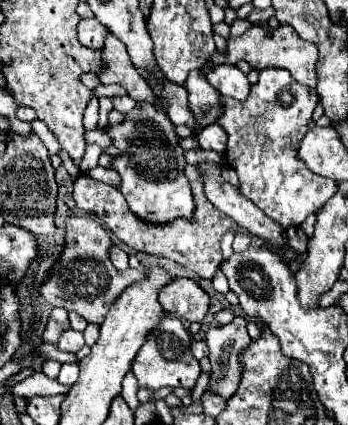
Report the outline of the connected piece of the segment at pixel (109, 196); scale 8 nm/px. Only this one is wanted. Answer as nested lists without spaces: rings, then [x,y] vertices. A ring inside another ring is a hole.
[[[185,165],[185,177],[189,179],[191,183],[191,193],[193,193],[193,201],[195,201],[195,211],[193,211],[193,219],[175,219],[175,221],[169,221],[169,223],[147,223],[143,219],[139,219],[127,205],[125,197],[119,193],[119,189],[111,187],[111,185],[105,185],[105,183],[99,183],[95,179],[91,179],[89,175],[81,173],[77,177],[77,181],[73,183],[73,201],[79,209],[83,211],[89,211],[89,213],[95,213],[101,223],[113,233],[117,235],[125,245],[129,245],[131,249],[135,251],[143,251],[143,253],[151,253],[151,255],[159,255],[159,257],[165,257],[165,259],[173,259],[177,263],[181,263],[183,267],[195,271],[199,277],[207,277],[211,279],[215,275],[215,269],[221,265],[223,257],[221,257],[221,239],[227,231],[233,231],[235,235],[237,233],[243,233],[251,239],[253,243],[253,249],[267,249],[271,251],[273,255],[281,257],[285,261],[285,249],[273,249],[273,245],[267,245],[263,239],[255,237],[251,231],[243,229],[241,225],[237,225],[229,215],[217,211],[217,207],[213,207],[211,201],[207,201],[207,197],[203,195],[203,183],[201,183],[201,177],[199,177],[199,171],[195,165]]]

